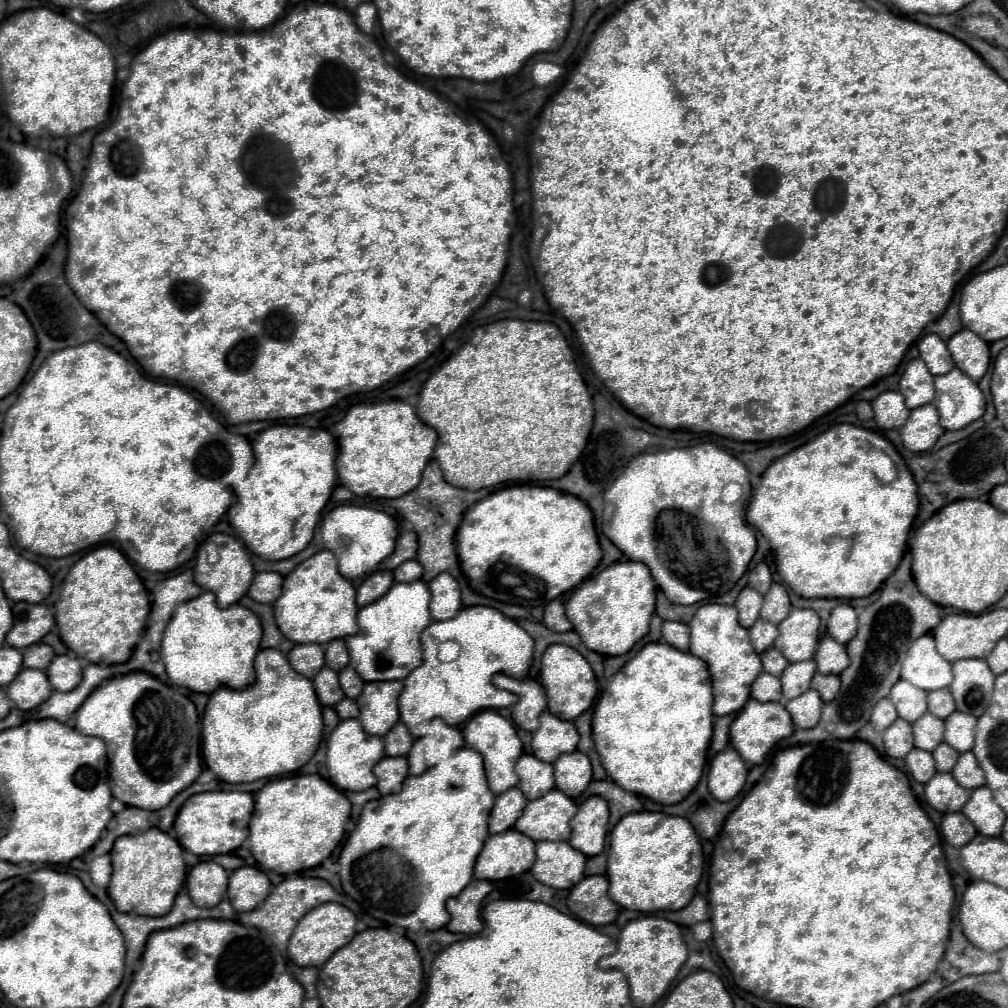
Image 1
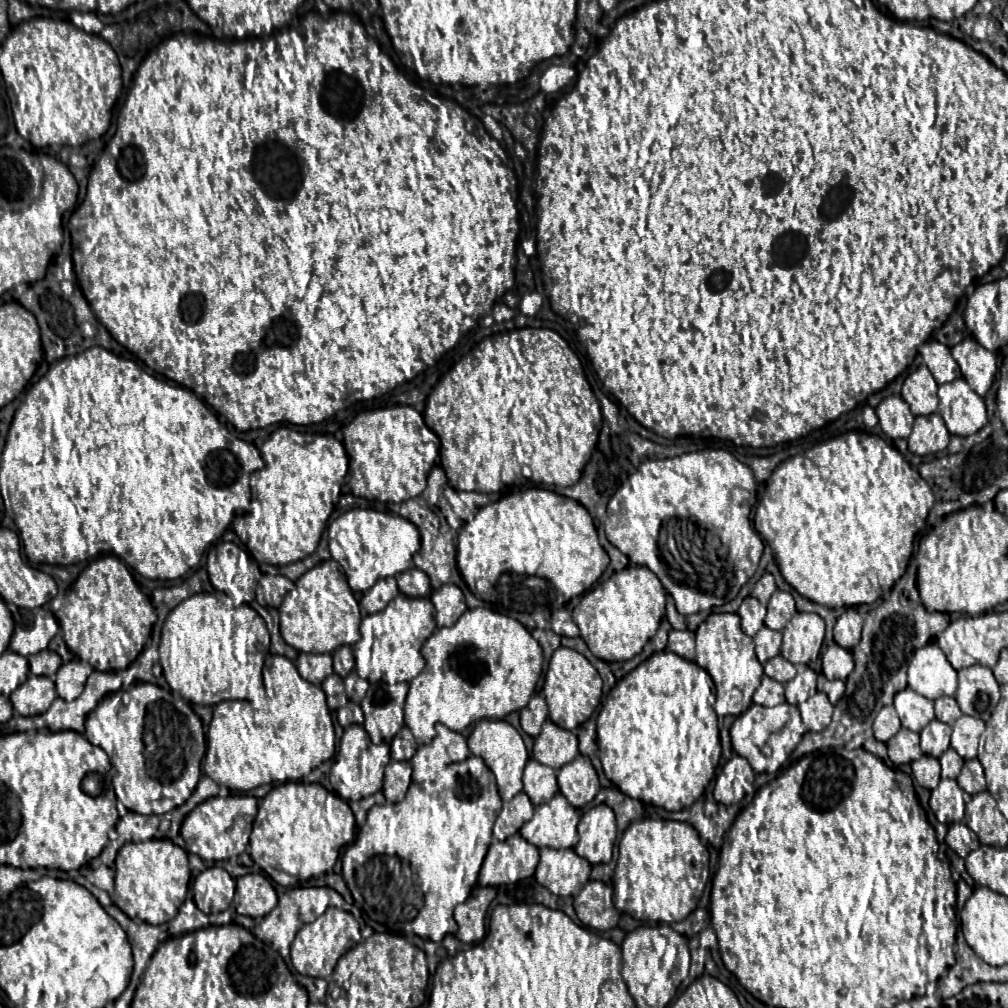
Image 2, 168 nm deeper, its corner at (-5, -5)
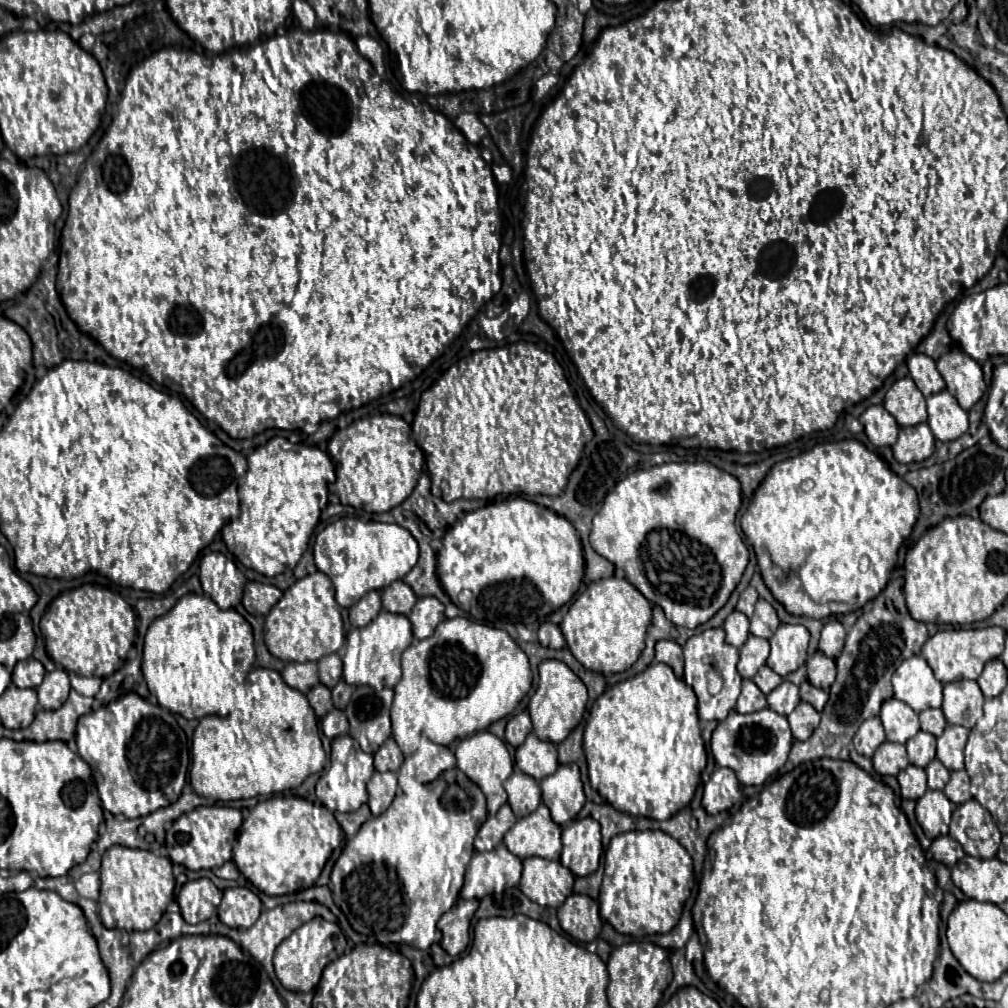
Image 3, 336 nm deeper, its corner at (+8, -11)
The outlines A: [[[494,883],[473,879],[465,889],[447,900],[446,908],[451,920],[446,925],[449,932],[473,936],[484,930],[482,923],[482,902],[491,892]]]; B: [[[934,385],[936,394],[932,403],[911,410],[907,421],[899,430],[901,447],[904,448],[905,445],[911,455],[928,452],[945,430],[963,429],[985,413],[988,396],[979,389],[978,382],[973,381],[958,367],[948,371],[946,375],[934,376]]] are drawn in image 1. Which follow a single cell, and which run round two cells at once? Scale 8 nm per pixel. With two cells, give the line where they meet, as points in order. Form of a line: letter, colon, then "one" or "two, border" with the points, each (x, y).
A: one
B: two, border (932, 403), (938, 413), (940, 426), (944, 430)

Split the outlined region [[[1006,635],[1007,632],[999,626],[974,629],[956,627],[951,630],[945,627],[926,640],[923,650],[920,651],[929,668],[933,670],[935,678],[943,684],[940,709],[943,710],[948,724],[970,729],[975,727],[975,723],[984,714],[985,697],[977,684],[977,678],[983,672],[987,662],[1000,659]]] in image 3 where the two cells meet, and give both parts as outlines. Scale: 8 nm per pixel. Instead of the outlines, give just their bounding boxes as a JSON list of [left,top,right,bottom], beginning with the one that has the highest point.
[[920,626,1007,684],[942,680,985,727]]

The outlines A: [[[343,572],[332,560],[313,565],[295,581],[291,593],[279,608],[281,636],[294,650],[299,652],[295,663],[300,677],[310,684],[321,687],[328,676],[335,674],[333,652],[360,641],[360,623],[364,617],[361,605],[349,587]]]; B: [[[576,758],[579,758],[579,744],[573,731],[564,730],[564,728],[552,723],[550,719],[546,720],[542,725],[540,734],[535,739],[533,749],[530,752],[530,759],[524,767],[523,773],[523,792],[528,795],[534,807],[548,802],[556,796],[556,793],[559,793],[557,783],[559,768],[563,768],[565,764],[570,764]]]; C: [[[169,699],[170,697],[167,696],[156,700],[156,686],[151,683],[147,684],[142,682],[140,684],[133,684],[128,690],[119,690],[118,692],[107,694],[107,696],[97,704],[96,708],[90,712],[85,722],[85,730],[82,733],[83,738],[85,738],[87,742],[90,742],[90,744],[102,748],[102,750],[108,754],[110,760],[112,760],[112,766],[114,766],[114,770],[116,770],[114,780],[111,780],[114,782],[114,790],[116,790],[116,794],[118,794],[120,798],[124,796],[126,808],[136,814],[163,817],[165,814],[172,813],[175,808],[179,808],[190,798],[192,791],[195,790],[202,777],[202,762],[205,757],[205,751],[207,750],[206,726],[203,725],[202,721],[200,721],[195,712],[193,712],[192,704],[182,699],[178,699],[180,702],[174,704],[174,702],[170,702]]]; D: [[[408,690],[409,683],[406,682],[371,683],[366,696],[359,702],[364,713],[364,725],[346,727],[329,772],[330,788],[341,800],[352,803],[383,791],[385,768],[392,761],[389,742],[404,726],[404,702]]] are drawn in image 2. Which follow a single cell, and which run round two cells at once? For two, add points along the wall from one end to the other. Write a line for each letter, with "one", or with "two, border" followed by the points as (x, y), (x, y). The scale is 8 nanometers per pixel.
A: two, border (299, 653), (329, 652), (331, 654)
B: two, border (530, 758), (552, 767), (557, 772)
C: one
D: two, border (363, 725), (365, 732), (373, 743), (388, 743)

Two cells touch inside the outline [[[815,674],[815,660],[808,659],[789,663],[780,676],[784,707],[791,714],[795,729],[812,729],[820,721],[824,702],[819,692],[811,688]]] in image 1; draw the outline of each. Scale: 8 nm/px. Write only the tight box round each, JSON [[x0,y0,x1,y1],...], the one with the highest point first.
[[780,659,816,701],[784,688,823,729]]

